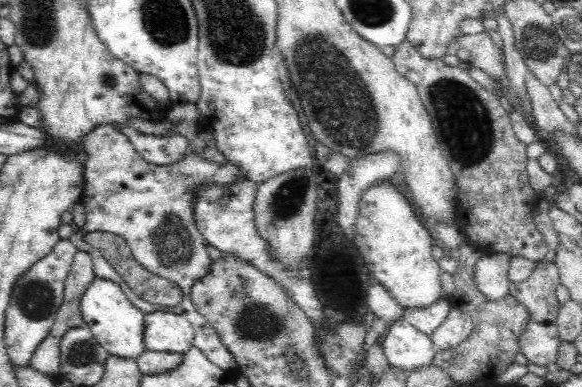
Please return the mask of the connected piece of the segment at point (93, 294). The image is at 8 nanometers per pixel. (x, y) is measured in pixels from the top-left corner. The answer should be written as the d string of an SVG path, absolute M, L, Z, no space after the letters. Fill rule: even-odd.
M95 276L80 295L79 309L84 325L94 335L96 344L108 353L129 356L136 361L137 354L145 349L142 340L145 313L129 302L115 281Z

